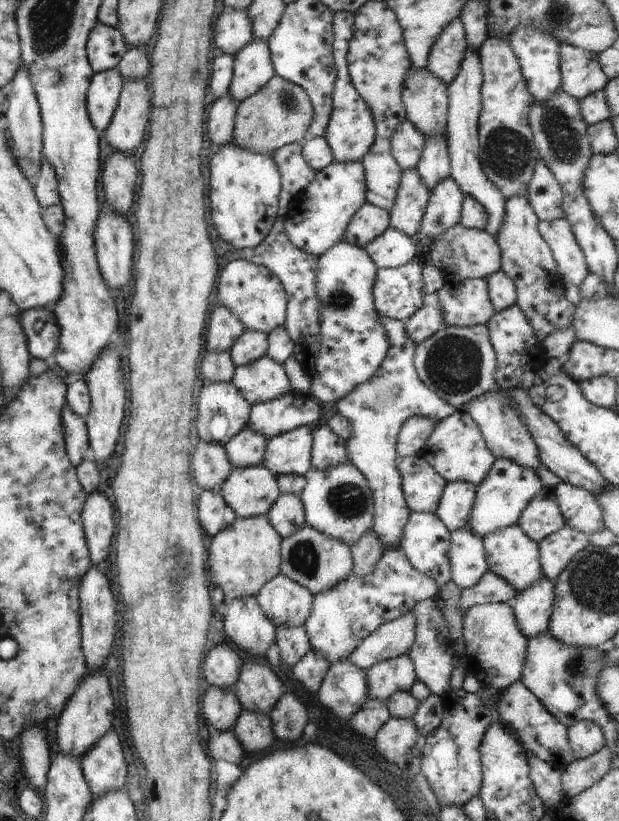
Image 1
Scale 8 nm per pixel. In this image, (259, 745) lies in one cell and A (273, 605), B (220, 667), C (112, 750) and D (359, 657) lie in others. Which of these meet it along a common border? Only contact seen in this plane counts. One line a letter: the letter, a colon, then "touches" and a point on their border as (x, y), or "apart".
A: apart
B: apart
C: apart
D: apart

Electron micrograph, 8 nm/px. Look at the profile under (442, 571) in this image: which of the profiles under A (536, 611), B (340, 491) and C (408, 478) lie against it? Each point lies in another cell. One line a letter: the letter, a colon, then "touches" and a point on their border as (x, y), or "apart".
A: apart
B: apart
C: touches (422, 511)

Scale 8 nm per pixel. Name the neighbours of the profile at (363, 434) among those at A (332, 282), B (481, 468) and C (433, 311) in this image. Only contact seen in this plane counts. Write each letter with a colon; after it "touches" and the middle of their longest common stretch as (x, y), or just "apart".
A: touches (378, 364)
B: touches (445, 417)
C: touches (406, 333)

